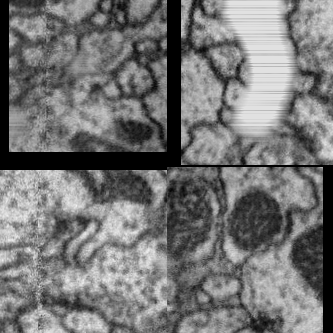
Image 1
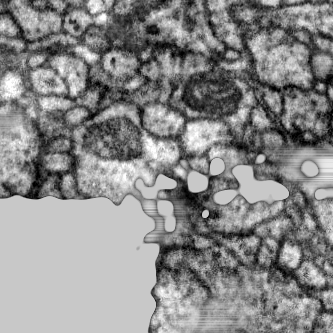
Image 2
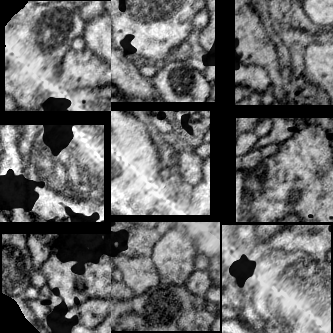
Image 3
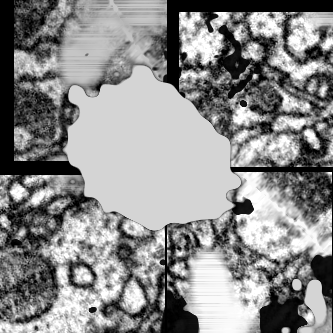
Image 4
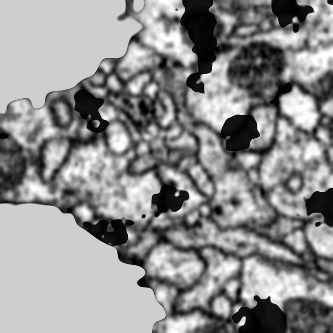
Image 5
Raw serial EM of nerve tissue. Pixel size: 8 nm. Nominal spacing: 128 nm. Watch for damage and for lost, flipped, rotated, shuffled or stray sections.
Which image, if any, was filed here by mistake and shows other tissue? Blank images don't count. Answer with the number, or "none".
1

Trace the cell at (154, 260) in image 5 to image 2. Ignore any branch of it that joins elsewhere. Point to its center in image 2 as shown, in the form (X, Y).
(176, 313)

